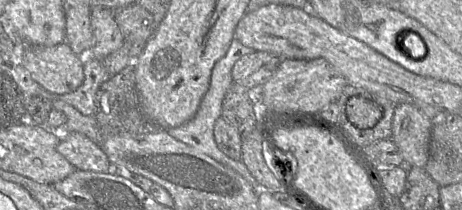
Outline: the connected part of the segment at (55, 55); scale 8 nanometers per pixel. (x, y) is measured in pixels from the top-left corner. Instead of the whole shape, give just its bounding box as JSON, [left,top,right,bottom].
[18,43,84,95]

